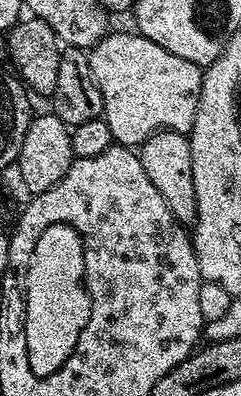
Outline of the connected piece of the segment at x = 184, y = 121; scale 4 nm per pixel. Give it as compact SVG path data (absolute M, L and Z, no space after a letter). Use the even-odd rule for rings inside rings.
M116 31L104 36L87 52L92 81L100 90L104 102L102 118L110 125L113 140L121 147L139 148L153 131L191 132L196 116L196 104L200 97L200 86L204 80L204 71L197 63L182 61L174 53L166 53L162 45L150 41L139 33Z

